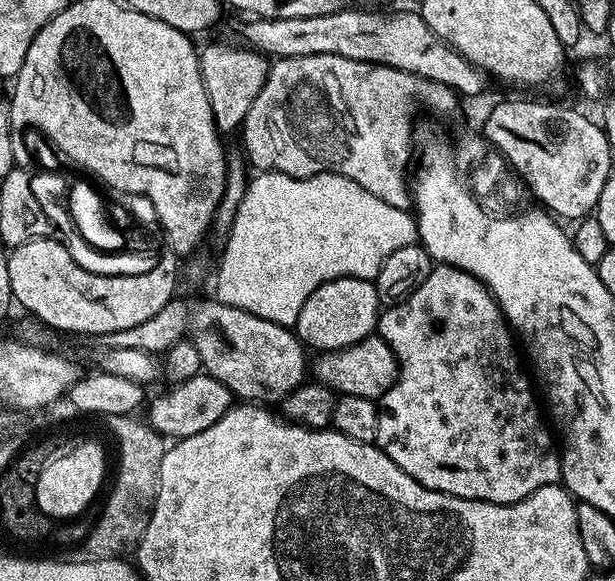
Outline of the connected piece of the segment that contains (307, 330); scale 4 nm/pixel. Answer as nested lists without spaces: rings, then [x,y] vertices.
[[[338,278],[321,284],[321,288],[317,288],[317,292],[313,292],[309,300],[305,300],[305,308],[301,308],[293,329],[304,347],[312,351],[343,350],[363,338],[372,337],[380,313],[374,281],[366,278]]]

